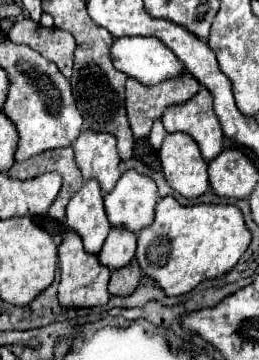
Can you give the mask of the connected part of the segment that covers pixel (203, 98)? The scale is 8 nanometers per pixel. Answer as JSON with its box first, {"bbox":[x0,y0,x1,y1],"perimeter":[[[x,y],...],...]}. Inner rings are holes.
{"bbox":[161,88,223,162],"perimeter":[[[203,88],[187,104],[169,106],[161,120],[167,132],[185,132],[193,136],[205,162],[211,162],[221,154],[223,130],[213,112],[213,96],[209,90]]]}

